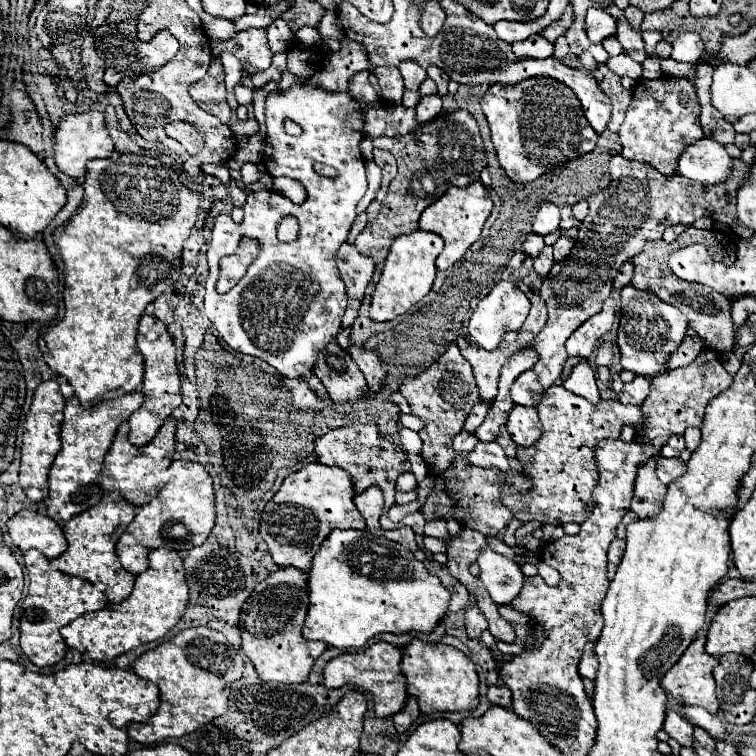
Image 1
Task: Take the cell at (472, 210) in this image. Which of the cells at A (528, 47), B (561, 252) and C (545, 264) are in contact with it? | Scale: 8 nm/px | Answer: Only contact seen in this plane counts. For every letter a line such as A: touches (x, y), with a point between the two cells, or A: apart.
A: apart
B: apart
C: apart

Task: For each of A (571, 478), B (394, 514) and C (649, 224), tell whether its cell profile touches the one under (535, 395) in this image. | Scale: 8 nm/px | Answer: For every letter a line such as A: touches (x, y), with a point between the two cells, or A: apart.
A: touches (540, 399)
B: apart
C: touches (538, 379)

